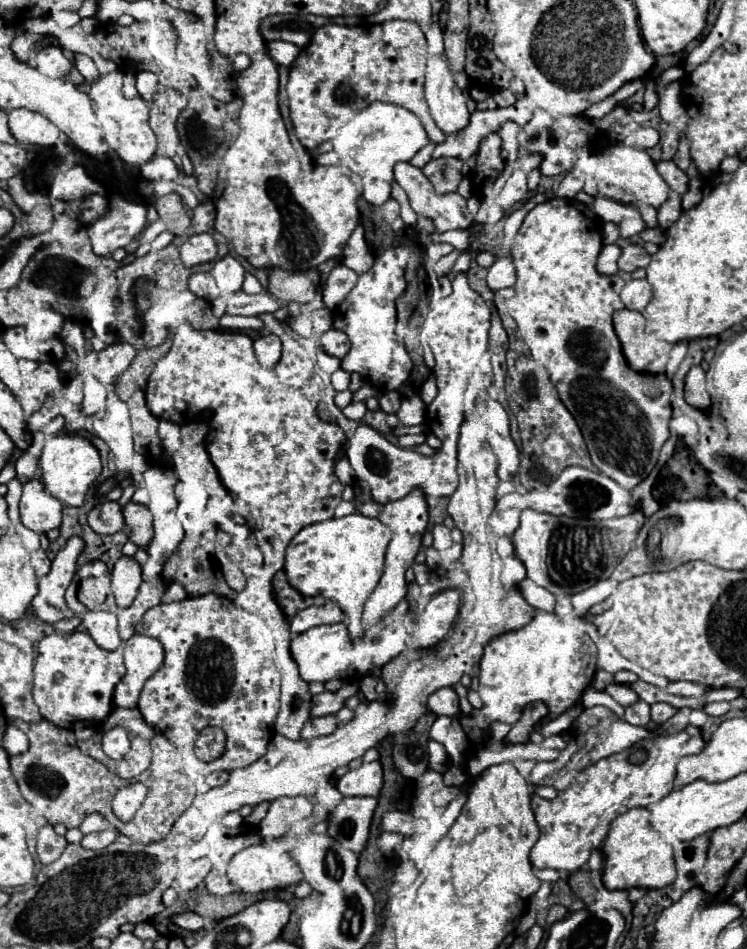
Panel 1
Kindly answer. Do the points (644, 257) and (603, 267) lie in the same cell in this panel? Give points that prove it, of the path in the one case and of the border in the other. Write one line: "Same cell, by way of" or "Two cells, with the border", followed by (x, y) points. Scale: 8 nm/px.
Two cells, with the border (620, 274), (617, 261), (619, 260), (619, 257), (621, 256), (623, 249)

